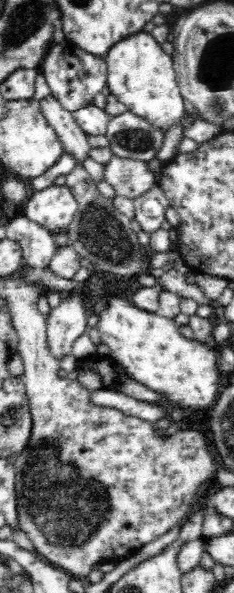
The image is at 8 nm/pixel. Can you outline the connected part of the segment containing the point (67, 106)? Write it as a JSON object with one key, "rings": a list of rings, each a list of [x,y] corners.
{"rings":[[[66,39],[62,43],[54,42],[42,60],[39,70],[44,75],[51,94],[58,99],[65,110],[72,113],[94,103],[96,94],[101,92],[107,84],[107,68],[104,58],[90,55]]]}

